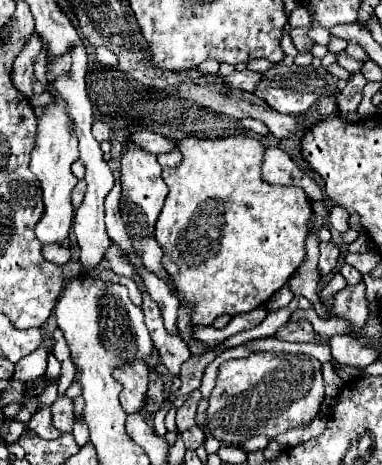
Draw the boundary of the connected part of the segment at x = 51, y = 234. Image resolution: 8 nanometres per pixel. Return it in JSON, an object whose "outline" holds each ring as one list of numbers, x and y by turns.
{"outline":[[48,84,48,90,56,98,56,102,46,106,44,116,38,122,36,148,32,152,32,162,30,162,30,170,40,180,42,200,44,200,44,214,38,220,38,224,34,226,34,234,38,240,42,240,44,246,62,244,66,238,70,238,70,228,74,224,74,208,70,202,70,192,78,182,78,178,70,170,72,162,78,160,78,140,72,132,72,122,68,118,68,110,66,110,64,100,56,92,52,92,54,88,50,84]]}

